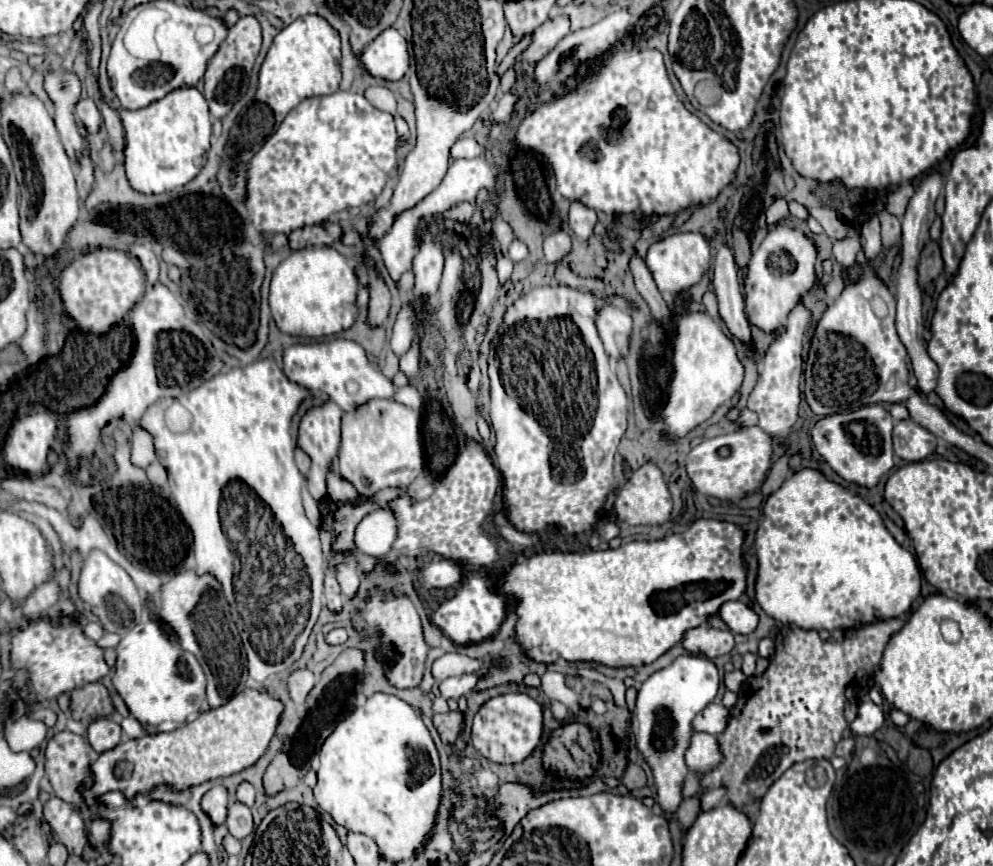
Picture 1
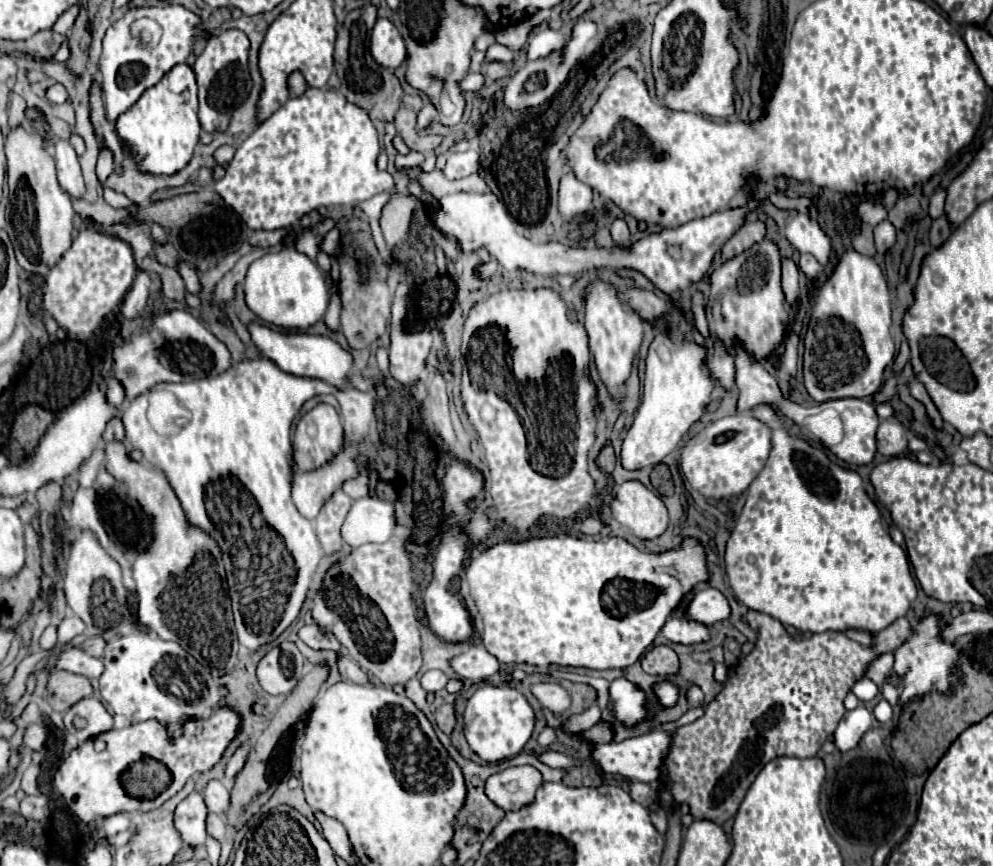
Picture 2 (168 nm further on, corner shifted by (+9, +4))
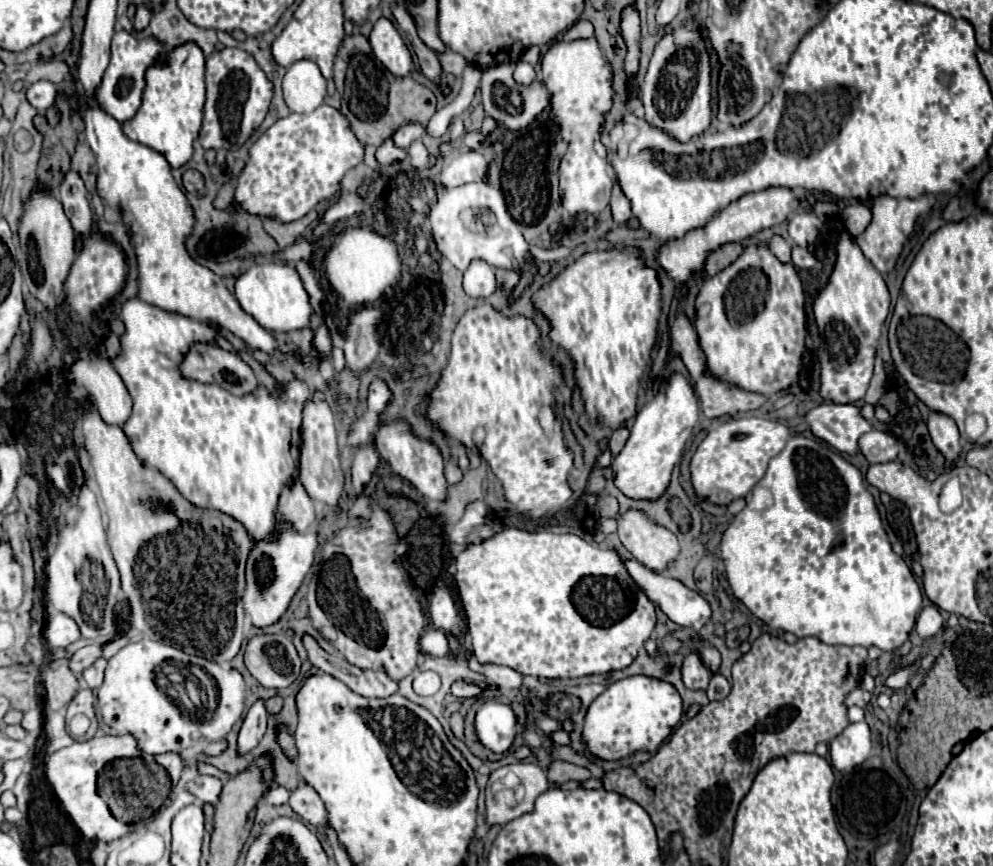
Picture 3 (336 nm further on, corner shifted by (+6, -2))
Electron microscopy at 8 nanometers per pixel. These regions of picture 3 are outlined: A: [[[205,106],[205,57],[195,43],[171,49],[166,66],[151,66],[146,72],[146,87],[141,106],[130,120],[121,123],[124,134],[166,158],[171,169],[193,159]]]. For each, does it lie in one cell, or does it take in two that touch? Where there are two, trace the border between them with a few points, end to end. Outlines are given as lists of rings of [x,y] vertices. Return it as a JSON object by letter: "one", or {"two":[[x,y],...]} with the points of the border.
{"A":"one"}

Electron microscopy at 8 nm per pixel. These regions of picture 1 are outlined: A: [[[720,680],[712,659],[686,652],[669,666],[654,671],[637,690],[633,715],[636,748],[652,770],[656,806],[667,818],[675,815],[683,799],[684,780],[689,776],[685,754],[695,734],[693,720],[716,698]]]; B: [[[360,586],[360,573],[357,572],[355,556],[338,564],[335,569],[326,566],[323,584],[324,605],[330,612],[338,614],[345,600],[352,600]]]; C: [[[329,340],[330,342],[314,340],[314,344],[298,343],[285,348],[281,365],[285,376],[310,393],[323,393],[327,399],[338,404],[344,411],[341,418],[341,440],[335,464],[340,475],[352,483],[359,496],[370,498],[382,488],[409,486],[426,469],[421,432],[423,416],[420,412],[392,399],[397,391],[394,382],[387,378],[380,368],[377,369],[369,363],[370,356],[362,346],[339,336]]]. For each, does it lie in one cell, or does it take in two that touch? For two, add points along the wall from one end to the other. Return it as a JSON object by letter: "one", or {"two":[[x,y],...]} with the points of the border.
{"A":"one","B":{"two":[[335,569],[334,575],[344,600]]},"C":{"two":[[391,399],[372,398],[353,410],[344,412]]}}

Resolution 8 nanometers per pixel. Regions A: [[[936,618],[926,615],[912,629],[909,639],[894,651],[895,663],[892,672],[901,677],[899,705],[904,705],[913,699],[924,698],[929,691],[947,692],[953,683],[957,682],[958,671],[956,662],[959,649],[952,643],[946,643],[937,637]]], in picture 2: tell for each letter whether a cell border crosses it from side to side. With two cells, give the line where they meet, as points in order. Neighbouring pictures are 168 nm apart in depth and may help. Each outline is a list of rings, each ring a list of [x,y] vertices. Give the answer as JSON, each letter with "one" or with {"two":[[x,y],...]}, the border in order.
{"A":"one"}

